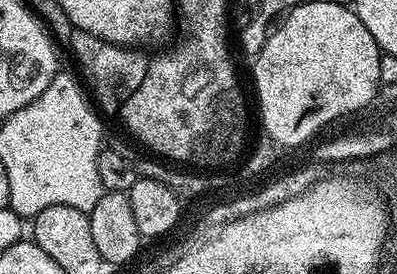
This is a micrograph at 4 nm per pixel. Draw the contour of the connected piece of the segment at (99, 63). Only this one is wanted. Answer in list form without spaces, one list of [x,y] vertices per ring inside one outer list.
[[[72,29],[69,32],[68,45],[72,48],[72,57],[76,60],[76,65],[80,68],[79,76],[94,102],[95,108],[101,114],[119,114],[120,105],[138,91],[138,86],[142,84],[142,79],[146,79],[146,71],[150,60],[147,52],[136,47],[127,45],[115,45],[106,39],[98,39],[81,29]]]

